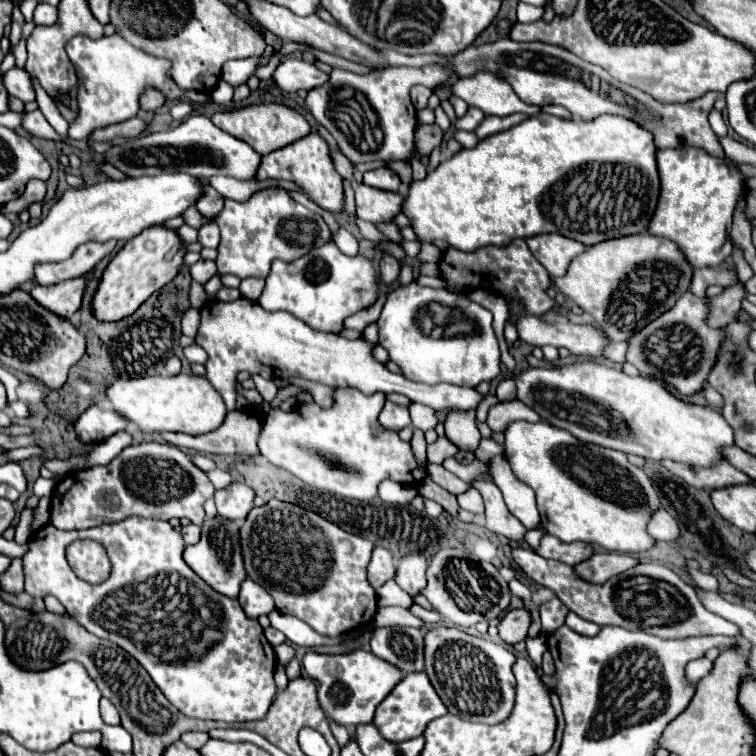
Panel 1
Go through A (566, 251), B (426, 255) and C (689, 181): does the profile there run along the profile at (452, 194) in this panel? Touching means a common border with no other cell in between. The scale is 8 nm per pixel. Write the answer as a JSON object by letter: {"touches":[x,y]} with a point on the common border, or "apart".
{"A":{"touches":[560,235]},"B":{"touches":[428,242]},"C":{"touches":[659,191]}}

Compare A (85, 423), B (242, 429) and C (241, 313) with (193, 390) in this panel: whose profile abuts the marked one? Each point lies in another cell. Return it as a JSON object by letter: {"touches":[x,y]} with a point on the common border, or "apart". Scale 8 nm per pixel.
{"A":{"touches":[121,414]},"B":{"touches":[196,434]},"C":{"touches":[217,392]}}

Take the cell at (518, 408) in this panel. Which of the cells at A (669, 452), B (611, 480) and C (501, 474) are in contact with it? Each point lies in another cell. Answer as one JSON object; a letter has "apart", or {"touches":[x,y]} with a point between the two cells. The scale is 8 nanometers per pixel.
{"A":{"touches":[530,408]},"B":{"touches":[523,420]},"C":"apart"}

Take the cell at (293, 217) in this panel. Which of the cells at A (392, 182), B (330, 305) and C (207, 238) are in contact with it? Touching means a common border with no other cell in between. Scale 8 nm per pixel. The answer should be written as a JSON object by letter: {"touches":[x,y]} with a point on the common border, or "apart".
{"A":"apart","B":{"touches":[296,258]},"C":{"touches":[219,232]}}

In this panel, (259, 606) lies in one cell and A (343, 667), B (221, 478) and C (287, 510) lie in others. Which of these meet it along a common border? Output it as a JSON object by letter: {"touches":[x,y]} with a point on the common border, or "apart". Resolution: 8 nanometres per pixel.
{"A":"apart","B":"apart","C":{"touches":[264,588]}}

